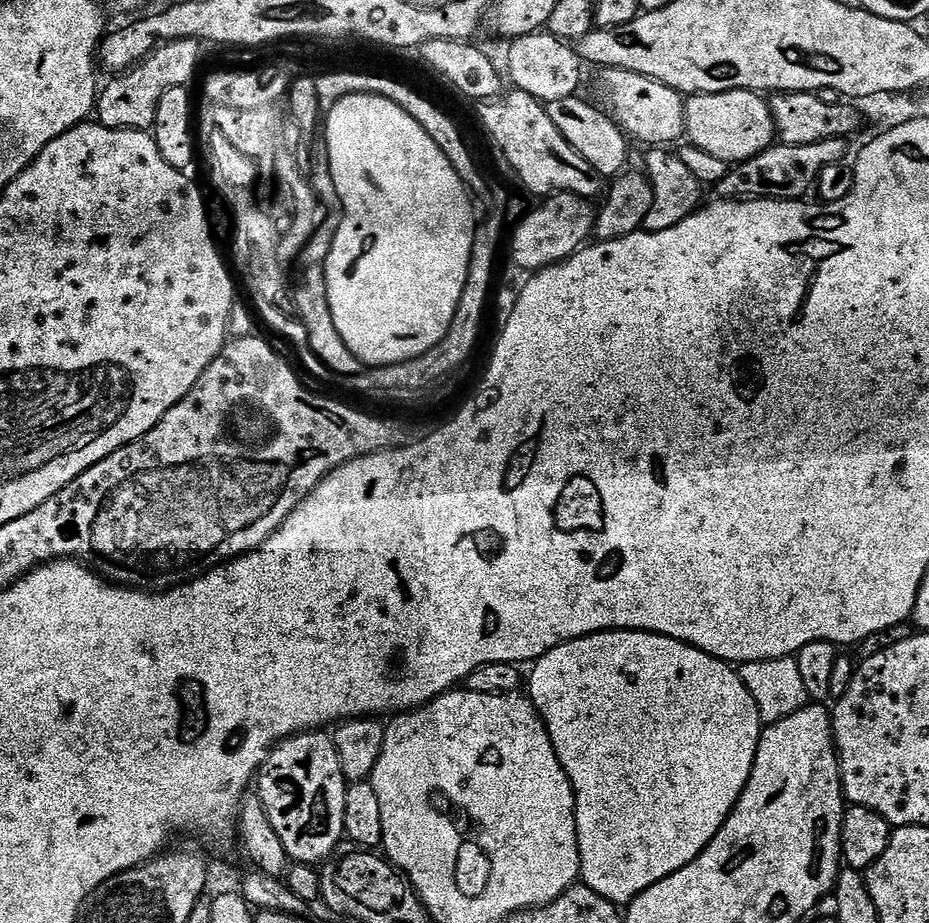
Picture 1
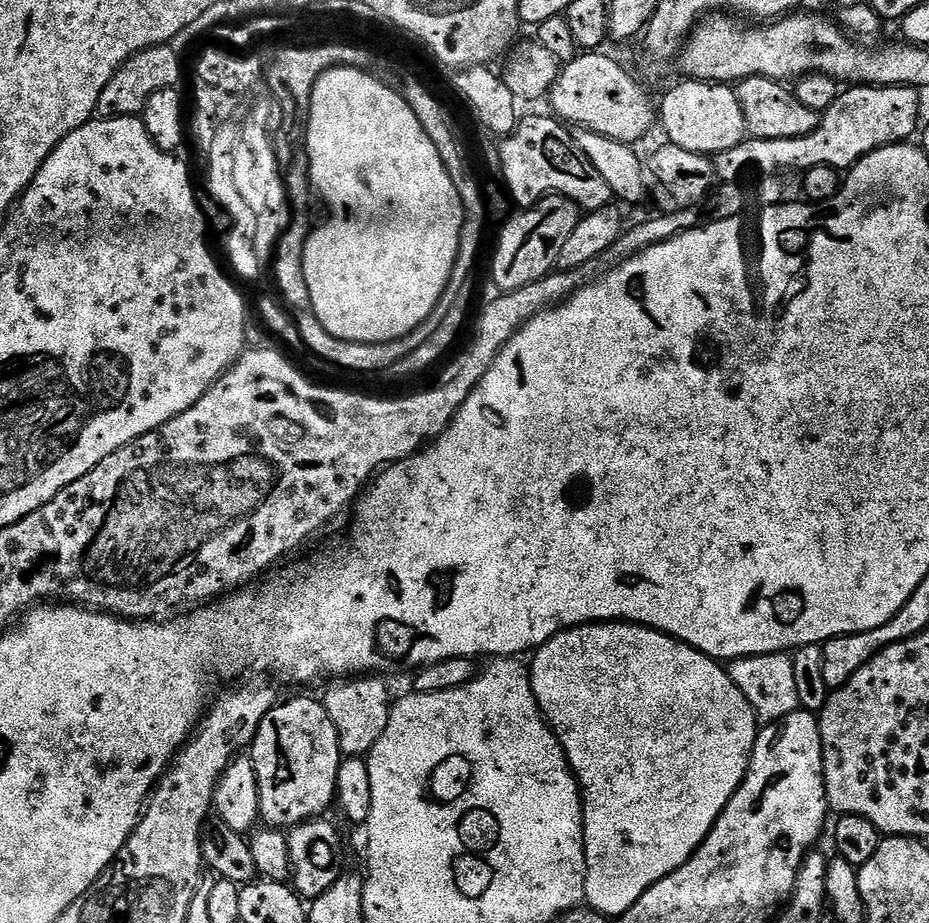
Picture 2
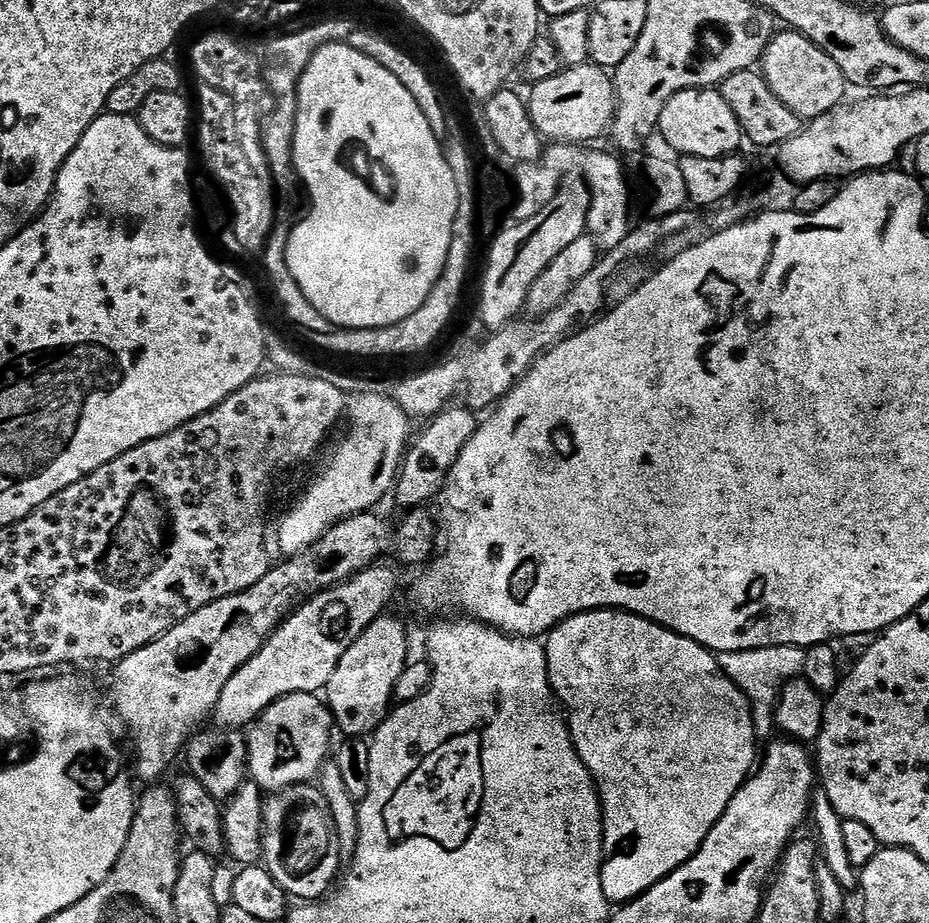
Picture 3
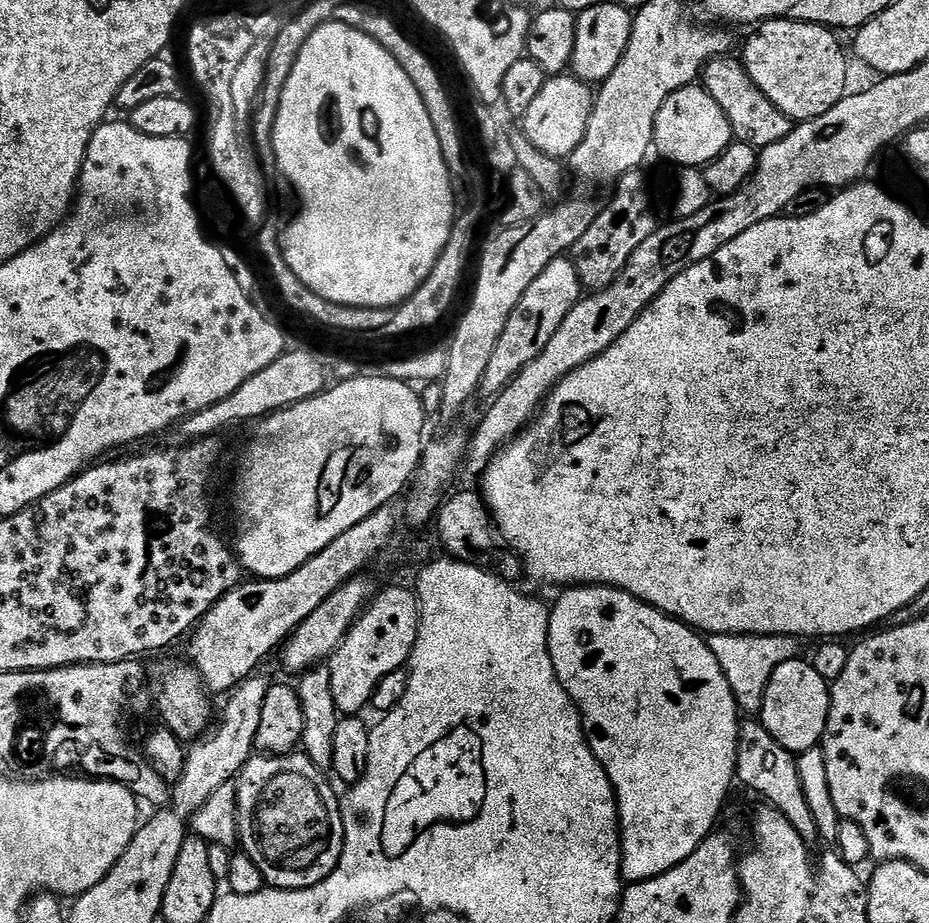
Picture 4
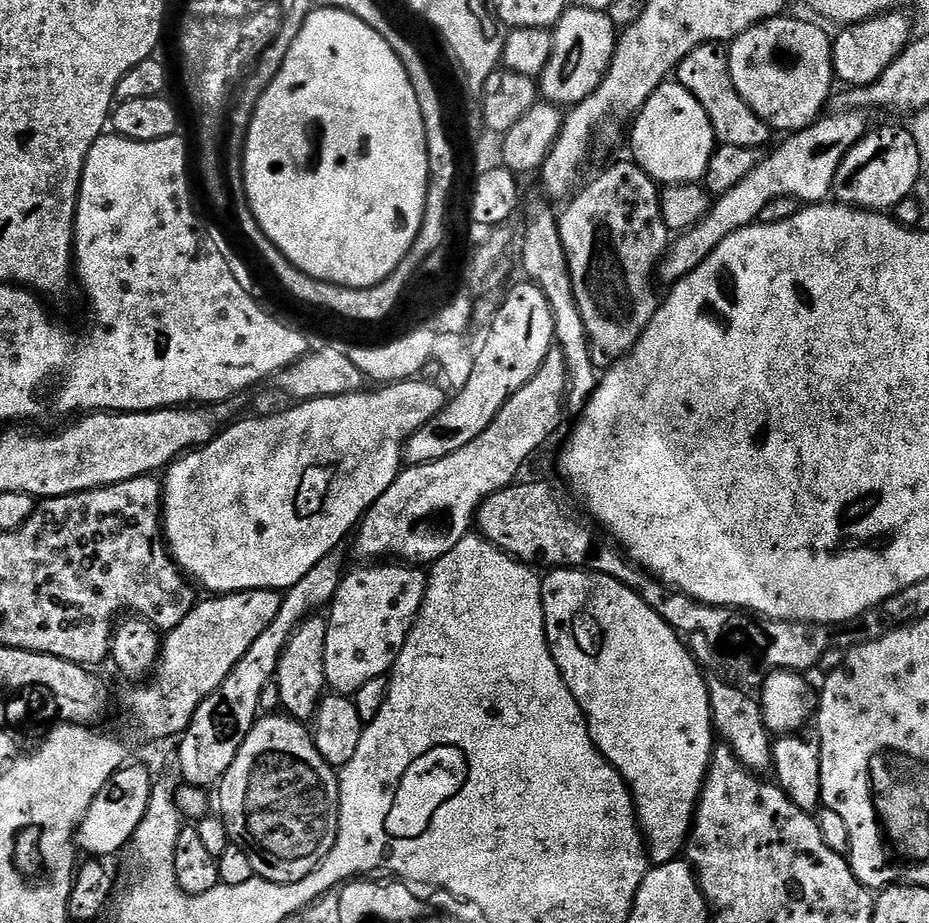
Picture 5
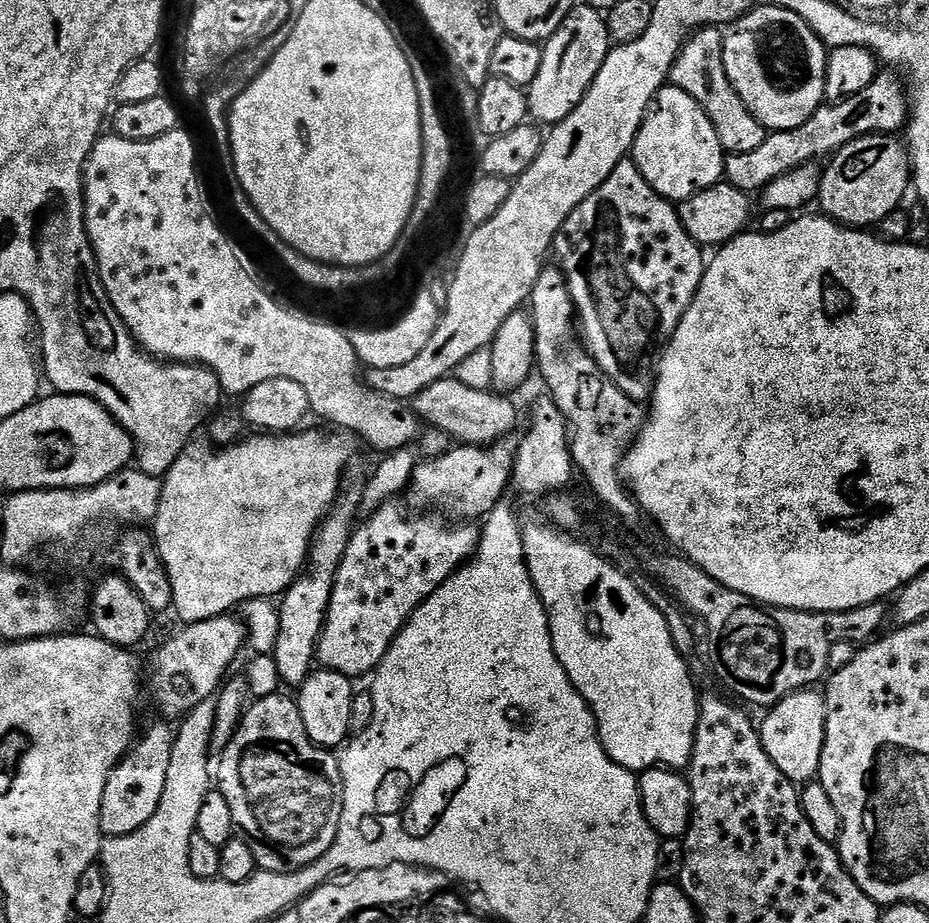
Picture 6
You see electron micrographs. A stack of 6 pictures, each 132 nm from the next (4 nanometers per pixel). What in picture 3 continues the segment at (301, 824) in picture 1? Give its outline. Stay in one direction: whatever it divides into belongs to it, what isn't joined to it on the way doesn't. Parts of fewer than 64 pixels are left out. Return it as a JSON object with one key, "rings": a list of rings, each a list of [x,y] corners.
{"rings":[[[299,692],[275,700],[247,733],[247,775],[251,783],[271,794],[295,784],[315,781],[325,760],[329,759],[333,747],[332,732],[332,709],[317,693]]]}

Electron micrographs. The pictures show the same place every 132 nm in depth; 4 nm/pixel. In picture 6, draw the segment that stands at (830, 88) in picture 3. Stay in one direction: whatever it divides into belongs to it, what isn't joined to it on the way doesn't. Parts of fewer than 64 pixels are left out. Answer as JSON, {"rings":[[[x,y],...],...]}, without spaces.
{"rings":[[[768,2],[765,8],[753,7],[740,20],[727,25],[724,32],[724,65],[726,74],[738,90],[742,102],[760,120],[762,127],[772,132],[786,132],[800,127],[825,103],[824,87],[828,69],[829,49],[816,37],[814,30],[790,10]]]}

